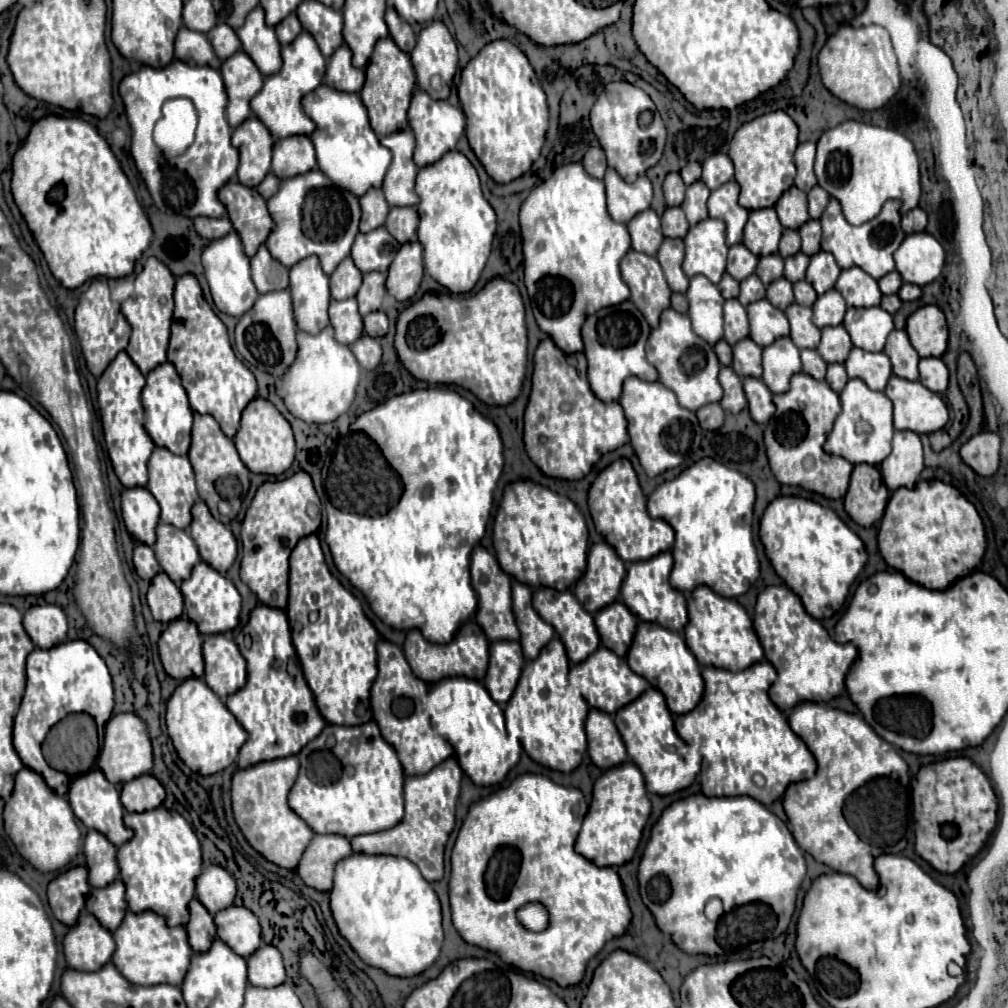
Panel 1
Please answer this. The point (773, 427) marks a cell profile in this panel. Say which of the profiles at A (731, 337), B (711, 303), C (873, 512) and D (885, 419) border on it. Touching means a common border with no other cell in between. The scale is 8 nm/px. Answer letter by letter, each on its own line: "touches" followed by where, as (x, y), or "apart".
A: apart
B: apart
C: touches (849, 481)
D: touches (829, 433)

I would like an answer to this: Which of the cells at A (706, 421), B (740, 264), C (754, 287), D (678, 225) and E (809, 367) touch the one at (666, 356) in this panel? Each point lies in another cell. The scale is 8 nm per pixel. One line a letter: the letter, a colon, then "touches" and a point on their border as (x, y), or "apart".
A: touches (707, 403)
B: apart
C: apart
D: apart
E: apart

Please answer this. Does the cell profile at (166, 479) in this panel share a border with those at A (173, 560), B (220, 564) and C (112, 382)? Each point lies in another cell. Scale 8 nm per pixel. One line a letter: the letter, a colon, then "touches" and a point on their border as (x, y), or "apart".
A: touches (173, 525)
B: touches (191, 514)
C: touches (147, 468)

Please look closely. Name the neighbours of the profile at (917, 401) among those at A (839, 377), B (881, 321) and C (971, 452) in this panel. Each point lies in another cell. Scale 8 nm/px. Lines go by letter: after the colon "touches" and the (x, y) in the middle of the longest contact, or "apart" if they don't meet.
A: apart
B: apart
C: apart

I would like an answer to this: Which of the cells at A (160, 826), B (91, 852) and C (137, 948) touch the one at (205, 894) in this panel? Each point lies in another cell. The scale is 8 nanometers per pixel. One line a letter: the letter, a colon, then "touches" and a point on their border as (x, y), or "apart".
A: touches (195, 881)
B: apart
C: apart

